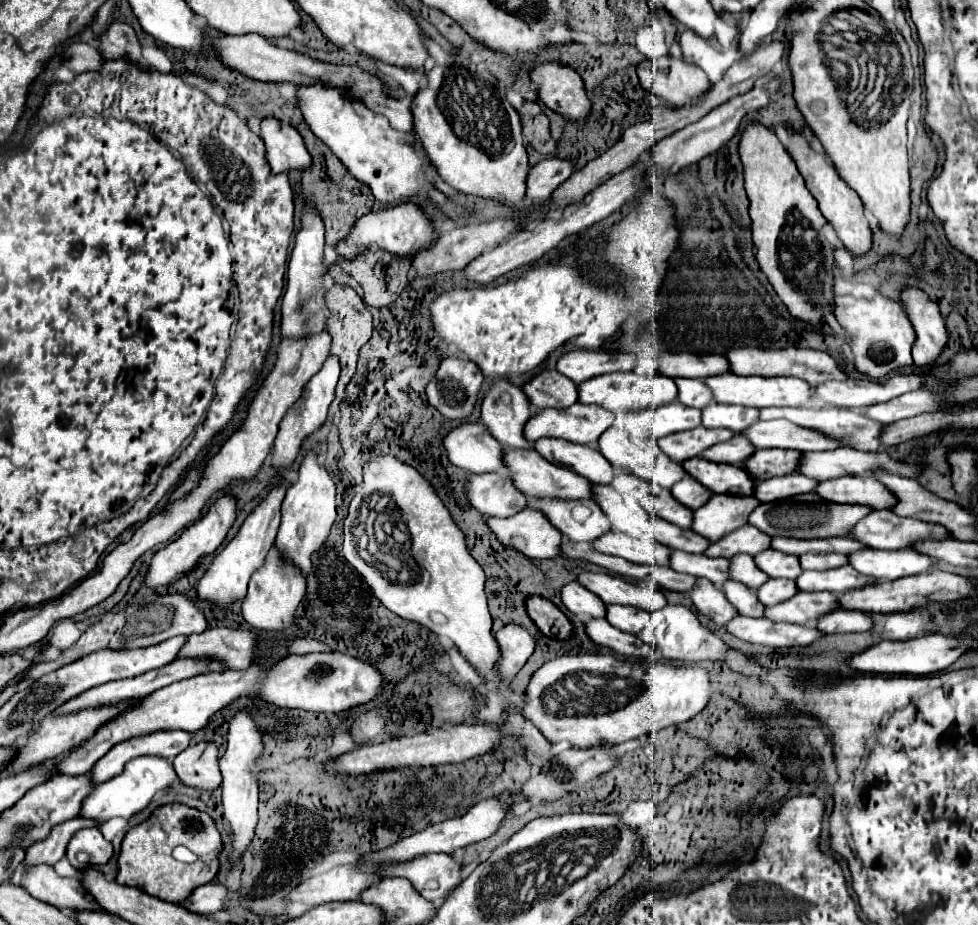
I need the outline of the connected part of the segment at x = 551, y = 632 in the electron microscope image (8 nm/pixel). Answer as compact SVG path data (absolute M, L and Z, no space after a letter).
M526 596L524 606L530 620L540 628L544 636L560 638L560 640L570 636L572 626L568 618L550 600L544 600L542 596Z

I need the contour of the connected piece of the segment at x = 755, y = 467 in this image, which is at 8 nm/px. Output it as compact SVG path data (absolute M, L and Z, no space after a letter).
M756 450L746 462L744 470L754 482L768 480L772 476L786 476L796 472L800 452L796 450Z

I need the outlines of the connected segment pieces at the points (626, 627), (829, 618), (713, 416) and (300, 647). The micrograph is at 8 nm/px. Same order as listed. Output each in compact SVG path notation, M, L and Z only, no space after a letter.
M608 604L608 606L604 606L606 608L606 620L612 624L612 626L616 626L616 628L620 628L620 630L624 630L624 632L640 632L644 626L646 626L646 622L648 622L648 618L650 618L650 614L648 612L644 612L642 608L632 608L632 606L616 606L616 604Z
M836 610L820 616L816 620L816 630L824 634L838 634L838 632L866 632L872 628L870 614L856 612L856 610Z
M708 404L702 410L702 426L704 428L728 428L732 432L742 432L750 424L758 420L756 408L740 408L740 406L726 406L726 404Z
M292 638L290 654L308 654L308 652L330 652L330 648L312 638Z

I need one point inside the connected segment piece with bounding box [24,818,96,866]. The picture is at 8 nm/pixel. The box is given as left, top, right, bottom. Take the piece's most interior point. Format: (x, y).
(49, 851)

